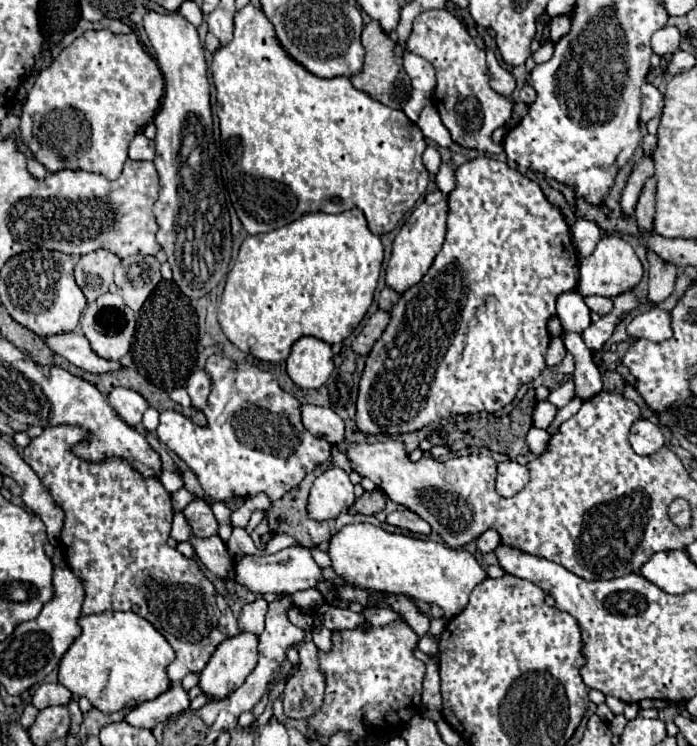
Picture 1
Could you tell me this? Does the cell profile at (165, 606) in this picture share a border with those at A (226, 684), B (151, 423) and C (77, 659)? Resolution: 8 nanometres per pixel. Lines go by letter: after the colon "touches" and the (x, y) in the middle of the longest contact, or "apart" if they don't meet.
A: touches (217, 647)
B: apart
C: touches (154, 629)

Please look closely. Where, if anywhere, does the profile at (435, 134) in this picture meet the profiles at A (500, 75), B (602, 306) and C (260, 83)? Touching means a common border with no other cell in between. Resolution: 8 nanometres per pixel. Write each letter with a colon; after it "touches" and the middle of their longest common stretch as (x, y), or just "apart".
A: apart
B: apart
C: touches (420, 130)

